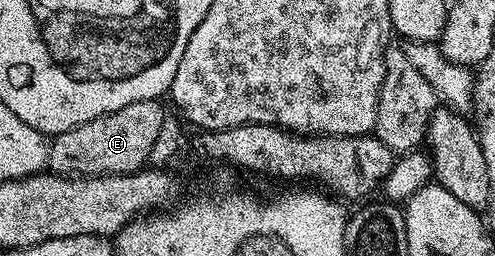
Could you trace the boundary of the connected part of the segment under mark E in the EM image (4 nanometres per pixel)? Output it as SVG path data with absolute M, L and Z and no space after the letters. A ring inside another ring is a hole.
M158 99L136 101L132 105L124 105L124 109L116 109L92 121L84 121L84 125L76 125L76 129L68 129L64 133L53 136L48 160L49 170L63 177L133 175L135 171L143 170L150 160L152 145L156 145L156 137L160 137L160 125L164 125L168 114L167 108L162 108L160 104Z

